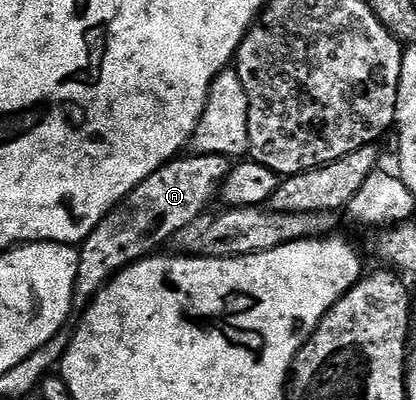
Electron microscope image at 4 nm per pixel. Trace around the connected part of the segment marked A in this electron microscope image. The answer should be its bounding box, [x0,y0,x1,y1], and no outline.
[72,153,232,310]

